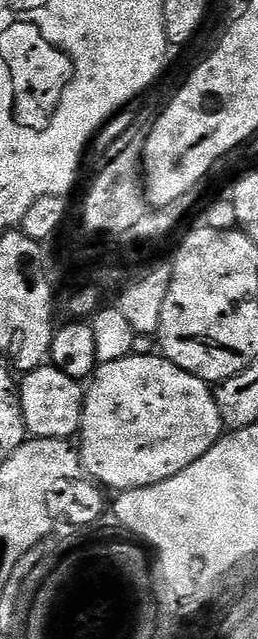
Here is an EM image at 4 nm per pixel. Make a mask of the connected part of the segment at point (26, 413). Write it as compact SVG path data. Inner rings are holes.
M43 364L21 375L18 399L26 432L30 438L73 439L82 429L82 405L86 399L84 386L79 379L64 376L53 364Z

